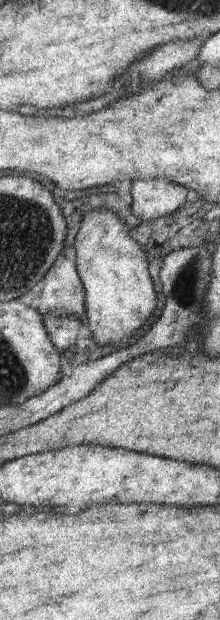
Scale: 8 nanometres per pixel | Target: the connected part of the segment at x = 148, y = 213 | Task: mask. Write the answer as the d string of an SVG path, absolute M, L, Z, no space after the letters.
M166 178L132 182L132 214L142 220L156 220L177 211L187 204L188 189Z

